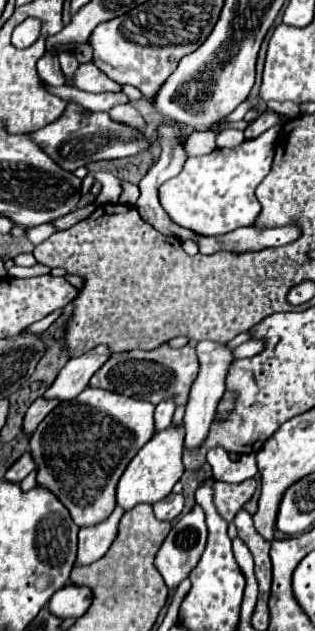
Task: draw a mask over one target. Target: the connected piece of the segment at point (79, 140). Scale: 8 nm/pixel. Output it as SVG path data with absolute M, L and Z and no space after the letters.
M69 104L65 114L59 120L55 120L53 124L47 124L45 128L41 128L37 132L31 132L29 138L35 144L39 144L43 148L43 152L47 156L51 156L61 168L65 168L69 172L75 172L77 168L87 166L89 162L117 160L117 158L139 154L149 148L147 138L143 134L139 134L137 130L111 120L107 112L85 114L85 108L81 108L77 104Z

